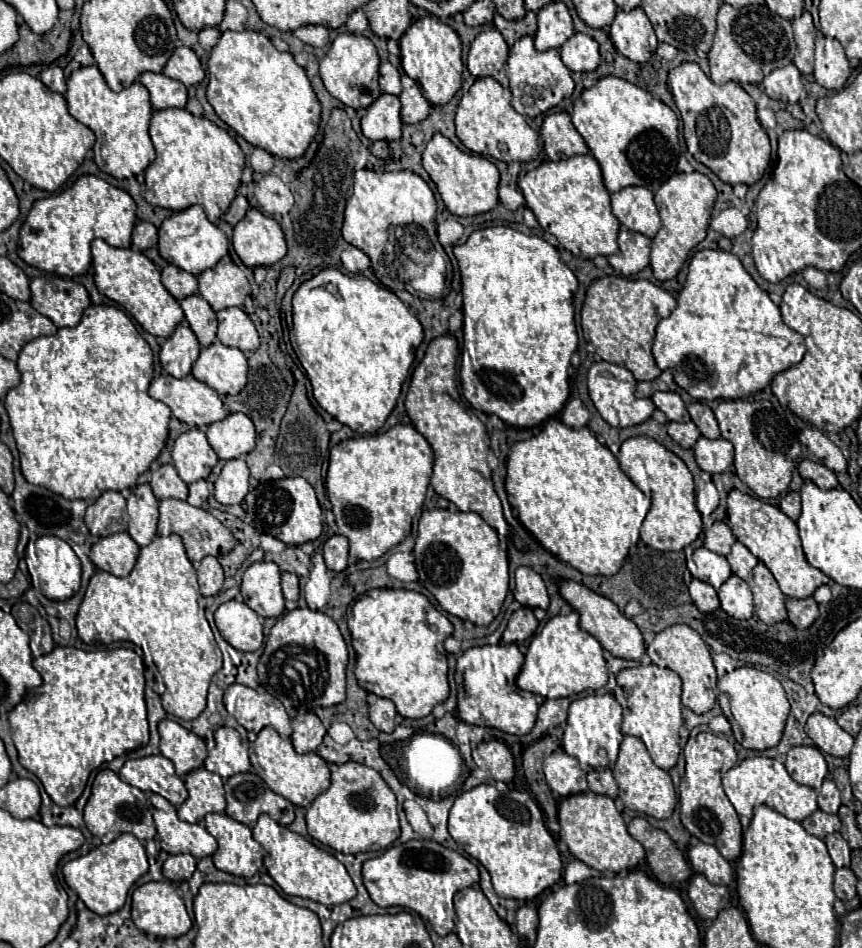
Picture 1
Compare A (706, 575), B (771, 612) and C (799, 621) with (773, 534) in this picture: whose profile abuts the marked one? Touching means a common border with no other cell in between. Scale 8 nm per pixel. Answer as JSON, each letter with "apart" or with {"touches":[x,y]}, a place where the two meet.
{"A":"apart","B":{"touches":[773,577]},"C":{"touches":[798,597]}}

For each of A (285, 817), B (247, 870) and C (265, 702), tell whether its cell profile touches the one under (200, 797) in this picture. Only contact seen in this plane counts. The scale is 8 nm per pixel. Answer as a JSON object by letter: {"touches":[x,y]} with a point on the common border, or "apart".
{"A":{"touches":[224,797]},"B":{"touches":[211,812]},"C":"apart"}

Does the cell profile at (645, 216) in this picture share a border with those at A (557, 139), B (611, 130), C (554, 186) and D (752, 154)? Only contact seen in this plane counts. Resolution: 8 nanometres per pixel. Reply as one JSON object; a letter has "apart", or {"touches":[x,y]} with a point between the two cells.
{"A":"apart","B":{"touches":[634,185]},"C":{"touches":[613,212]},"D":"apart"}

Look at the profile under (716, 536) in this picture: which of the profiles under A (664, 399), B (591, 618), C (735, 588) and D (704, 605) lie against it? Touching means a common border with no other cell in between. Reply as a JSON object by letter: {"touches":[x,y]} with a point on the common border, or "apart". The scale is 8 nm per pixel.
{"A":"apart","B":"apart","C":"apart","D":"apart"}

